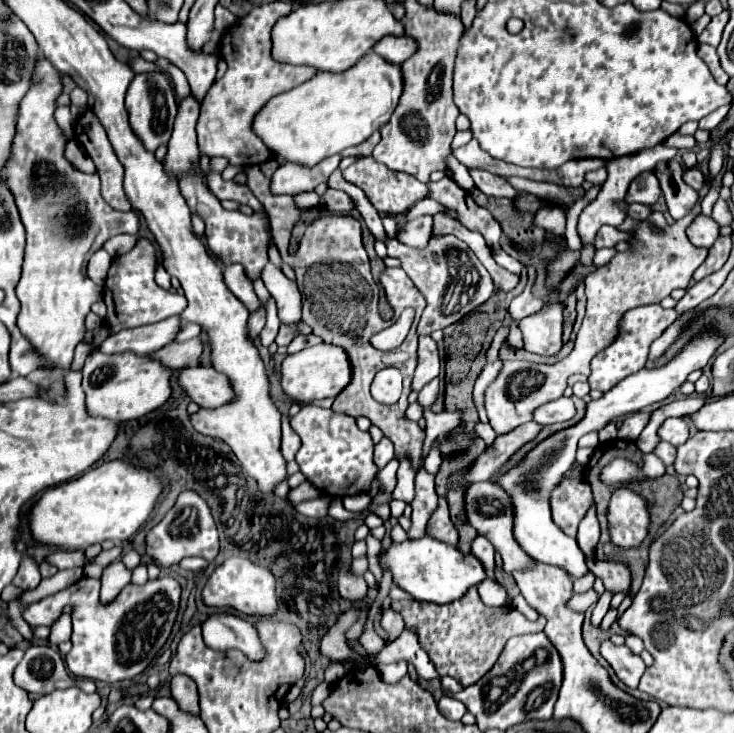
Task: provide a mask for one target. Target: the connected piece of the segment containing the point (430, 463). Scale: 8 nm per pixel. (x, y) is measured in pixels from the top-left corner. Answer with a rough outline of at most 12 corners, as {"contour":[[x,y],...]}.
{"contour":[[433,446],[427,460],[425,470],[435,476],[441,466],[441,456],[437,446]]}

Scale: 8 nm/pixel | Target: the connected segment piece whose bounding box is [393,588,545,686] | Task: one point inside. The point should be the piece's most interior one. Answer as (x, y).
(463, 639)

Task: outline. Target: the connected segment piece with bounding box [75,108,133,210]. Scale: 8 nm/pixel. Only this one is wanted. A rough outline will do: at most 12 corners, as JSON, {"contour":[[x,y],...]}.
{"contour":[[93,110],[75,138],[99,170],[101,194],[115,210],[133,210],[123,166]]}

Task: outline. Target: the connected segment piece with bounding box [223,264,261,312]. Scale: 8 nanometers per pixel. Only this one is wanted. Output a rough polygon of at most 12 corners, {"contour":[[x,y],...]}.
{"contour":[[243,266],[225,268],[227,288],[247,306],[261,308]]}

